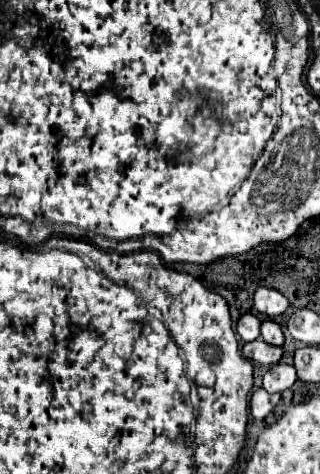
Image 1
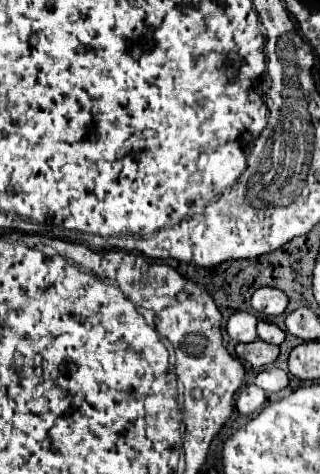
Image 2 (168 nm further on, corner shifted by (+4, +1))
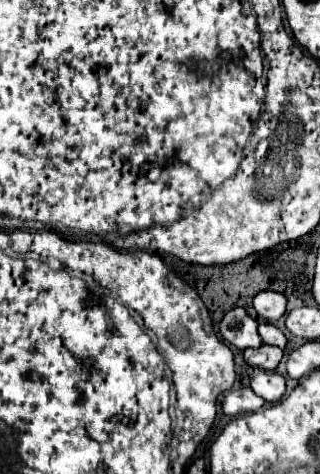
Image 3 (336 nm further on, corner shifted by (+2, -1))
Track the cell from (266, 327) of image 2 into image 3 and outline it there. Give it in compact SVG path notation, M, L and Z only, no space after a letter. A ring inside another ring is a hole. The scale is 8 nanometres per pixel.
M260 323L260 325L258 325L258 333L260 333L260 337L262 337L262 343L266 343L266 345L276 345L276 347L284 349L286 337L284 337L284 333L282 333L278 327L274 327L272 323Z

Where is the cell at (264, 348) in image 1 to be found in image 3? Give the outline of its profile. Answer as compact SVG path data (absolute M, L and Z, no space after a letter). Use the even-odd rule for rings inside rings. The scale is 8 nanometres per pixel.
M260 345L258 349L246 349L244 359L254 369L274 371L282 359L282 349L272 347L272 345Z

